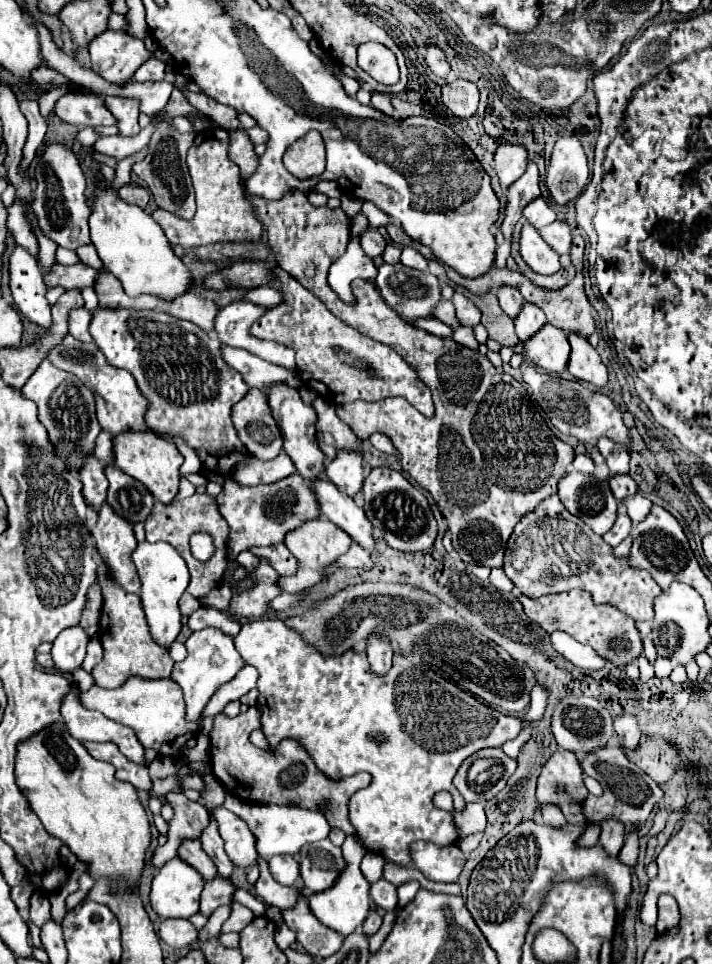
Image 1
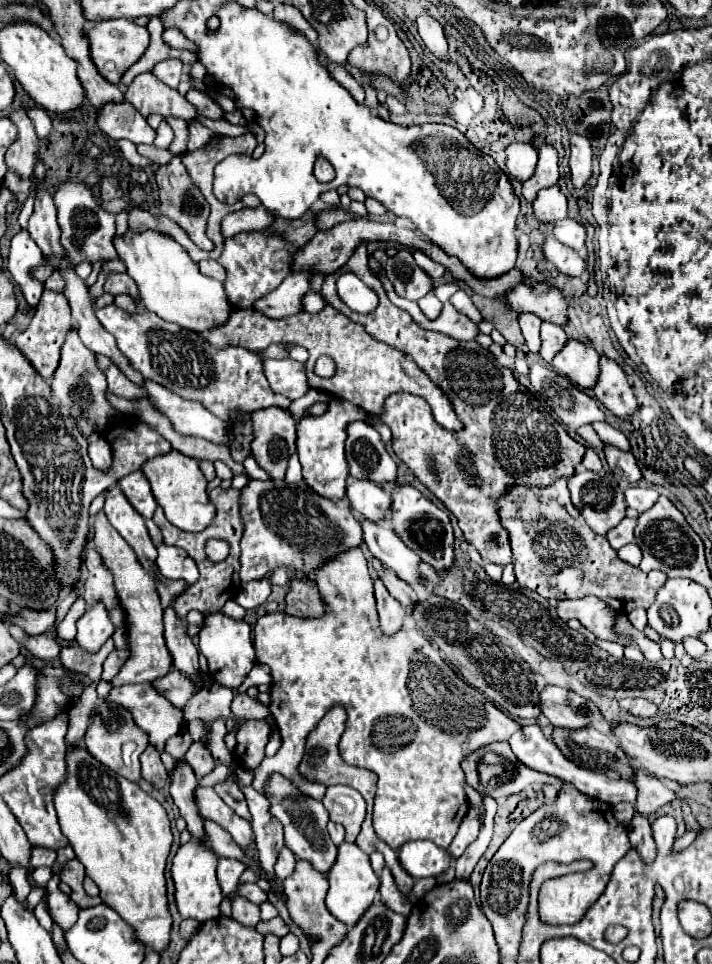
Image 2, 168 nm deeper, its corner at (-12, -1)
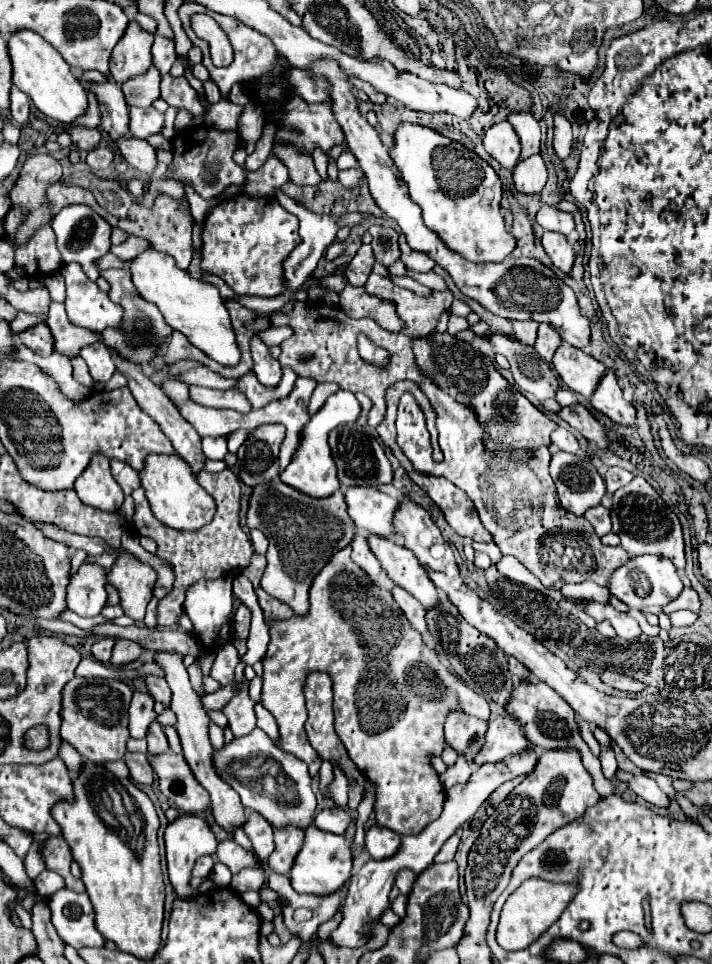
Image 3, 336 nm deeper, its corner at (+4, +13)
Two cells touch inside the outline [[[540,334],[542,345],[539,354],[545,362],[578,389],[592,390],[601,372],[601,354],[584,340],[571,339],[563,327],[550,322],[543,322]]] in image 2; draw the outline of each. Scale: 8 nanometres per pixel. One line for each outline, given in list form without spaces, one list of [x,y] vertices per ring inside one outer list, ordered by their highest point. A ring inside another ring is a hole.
[[[543,322],[540,334],[542,345],[539,354],[541,354],[548,365],[551,365],[555,354],[559,354],[564,349],[570,337],[567,336],[563,327],[555,326],[550,322]]]
[[[569,339],[564,349],[551,362],[551,367],[568,378],[582,391],[592,390],[600,375],[600,357],[592,345],[584,340]]]

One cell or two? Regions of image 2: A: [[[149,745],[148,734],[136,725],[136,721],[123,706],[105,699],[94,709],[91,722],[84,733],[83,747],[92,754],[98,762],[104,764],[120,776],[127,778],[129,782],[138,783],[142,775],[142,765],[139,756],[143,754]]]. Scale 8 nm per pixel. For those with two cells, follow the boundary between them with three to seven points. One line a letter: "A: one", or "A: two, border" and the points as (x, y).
A: one

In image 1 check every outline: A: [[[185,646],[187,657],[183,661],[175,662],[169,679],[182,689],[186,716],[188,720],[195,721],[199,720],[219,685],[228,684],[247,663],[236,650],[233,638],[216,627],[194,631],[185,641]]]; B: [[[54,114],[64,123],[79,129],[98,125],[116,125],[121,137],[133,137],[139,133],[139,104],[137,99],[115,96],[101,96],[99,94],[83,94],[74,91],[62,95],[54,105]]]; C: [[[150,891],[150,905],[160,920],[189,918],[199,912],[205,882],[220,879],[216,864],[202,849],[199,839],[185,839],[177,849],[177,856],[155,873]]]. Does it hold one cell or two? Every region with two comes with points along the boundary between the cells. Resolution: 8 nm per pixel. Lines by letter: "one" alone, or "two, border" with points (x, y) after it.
A: one
B: two, border (104, 97), (103, 103), (115, 119), (115, 124)
C: two, border (177, 856), (187, 862), (204, 882)

